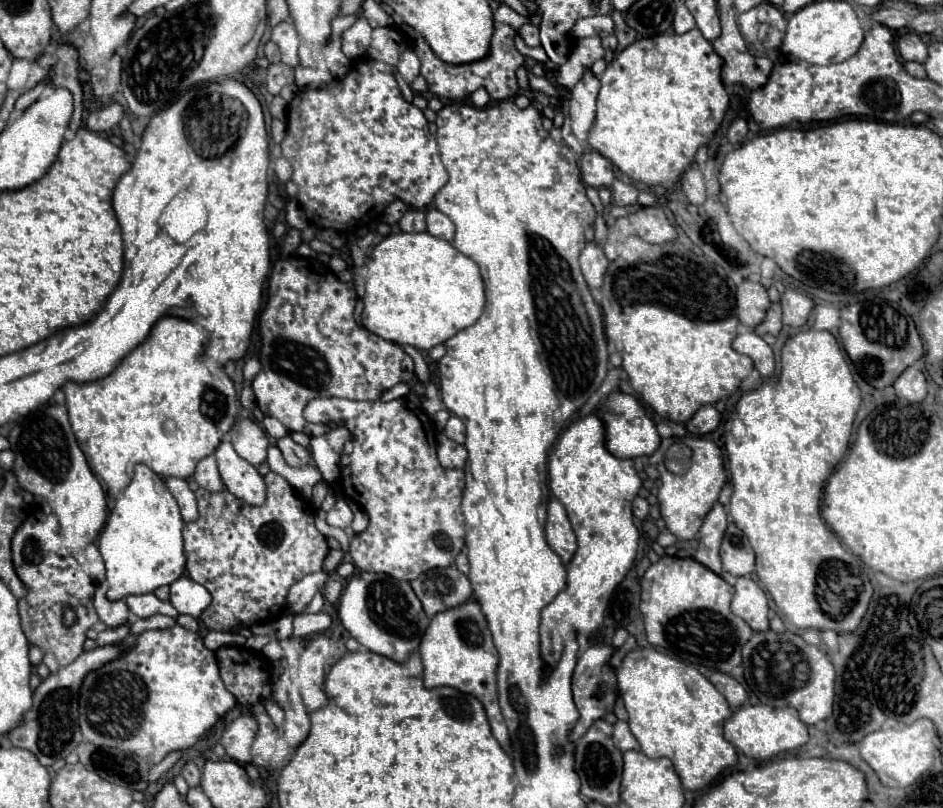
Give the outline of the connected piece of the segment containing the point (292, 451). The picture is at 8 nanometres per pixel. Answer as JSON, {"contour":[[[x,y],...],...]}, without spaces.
{"contour":[[[284,436],[280,440],[276,440],[276,446],[280,448],[284,460],[290,464],[290,466],[306,466],[310,462],[310,450],[296,444],[290,436]]]}

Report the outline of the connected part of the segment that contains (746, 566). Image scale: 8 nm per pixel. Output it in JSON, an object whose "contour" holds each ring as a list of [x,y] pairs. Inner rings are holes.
{"contour":[[[728,524],[728,530],[720,548],[722,568],[734,576],[748,576],[756,568],[754,550],[746,538],[746,534],[734,524]]]}

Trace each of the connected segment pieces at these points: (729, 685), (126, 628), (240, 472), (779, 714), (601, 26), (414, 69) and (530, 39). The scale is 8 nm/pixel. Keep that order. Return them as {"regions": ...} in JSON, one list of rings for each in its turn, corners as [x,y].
{"regions":[[[[712,672],[710,678],[708,678],[722,694],[724,698],[728,700],[728,704],[732,708],[738,708],[742,702],[746,702],[746,690],[740,682],[736,682],[730,674],[722,674],[722,672]]],[[[126,623],[122,626],[116,626],[114,630],[104,630],[104,632],[100,632],[98,634],[98,638],[96,640],[86,640],[86,644],[84,644],[84,650],[92,650],[92,648],[96,648],[96,646],[106,646],[106,644],[116,644],[116,642],[122,642],[129,632],[130,632],[130,623]]],[[[222,442],[216,448],[214,456],[218,460],[218,470],[224,486],[246,504],[260,506],[266,498],[266,486],[256,466],[240,458],[230,442]]],[[[742,704],[738,710],[732,712],[732,716],[724,722],[724,738],[740,748],[746,756],[762,760],[770,758],[778,752],[798,748],[808,742],[808,726],[798,718],[798,712],[790,706],[784,708],[774,708],[774,706],[752,706],[752,704]]],[[[588,16],[588,18],[580,18],[574,28],[572,28],[572,36],[574,38],[584,38],[584,36],[608,36],[614,33],[614,22],[610,16]]],[[[414,50],[402,52],[400,62],[398,62],[396,68],[398,68],[398,72],[404,76],[404,80],[406,80],[408,84],[412,84],[412,80],[420,74],[420,60],[418,60],[416,52],[414,52]]],[[[524,24],[522,28],[520,28],[520,36],[524,38],[524,42],[528,44],[528,46],[540,46],[540,38],[538,38],[538,26],[534,26],[534,24]]]]}

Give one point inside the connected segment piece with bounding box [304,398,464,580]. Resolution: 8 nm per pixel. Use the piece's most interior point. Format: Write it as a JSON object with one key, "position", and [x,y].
{"position":[413,503]}

